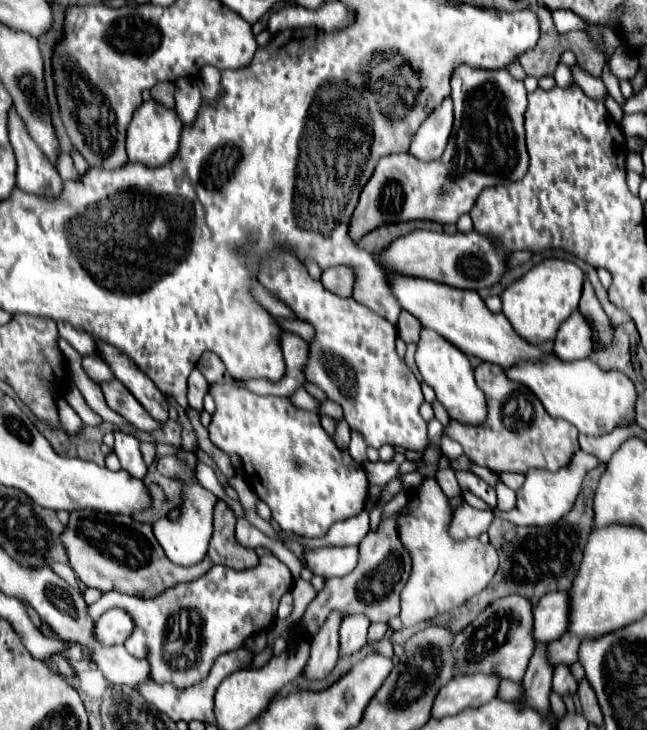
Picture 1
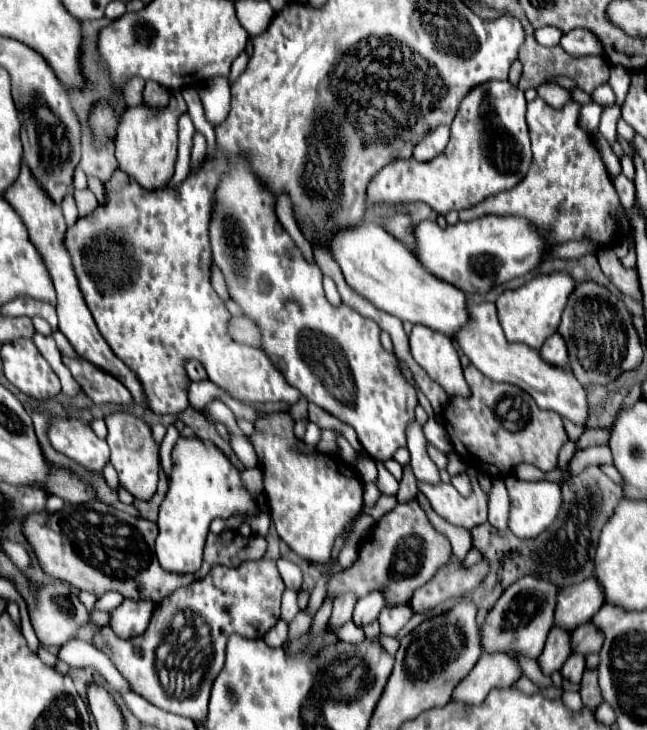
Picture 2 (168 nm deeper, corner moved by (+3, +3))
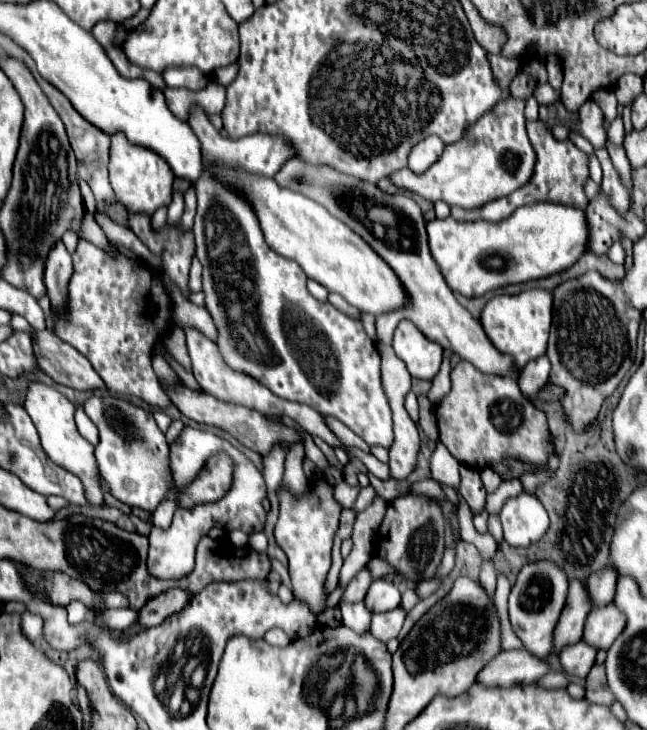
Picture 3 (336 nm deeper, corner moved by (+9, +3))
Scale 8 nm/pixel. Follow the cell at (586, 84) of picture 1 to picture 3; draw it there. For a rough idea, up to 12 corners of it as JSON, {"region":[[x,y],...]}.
{"region":[[600,89],[592,99],[612,123],[618,105],[612,89]]}

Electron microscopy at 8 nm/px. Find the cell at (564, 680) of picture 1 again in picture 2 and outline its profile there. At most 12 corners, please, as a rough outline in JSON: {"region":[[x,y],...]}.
{"region":[[572,653],[562,665],[560,675],[580,683],[584,671],[584,655]]}

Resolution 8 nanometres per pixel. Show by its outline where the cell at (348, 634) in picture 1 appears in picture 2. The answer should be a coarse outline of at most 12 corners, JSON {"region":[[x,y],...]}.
{"region":[[370,593],[356,603],[352,623],[362,627],[378,619],[382,595]]}

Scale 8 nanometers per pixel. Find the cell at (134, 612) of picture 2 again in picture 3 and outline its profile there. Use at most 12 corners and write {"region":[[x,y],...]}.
{"region":[[170,589],[140,609],[138,623],[160,625],[180,613],[192,593]]}

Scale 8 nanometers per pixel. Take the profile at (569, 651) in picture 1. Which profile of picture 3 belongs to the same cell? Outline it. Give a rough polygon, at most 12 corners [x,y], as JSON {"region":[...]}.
{"region":[[614,603],[594,607],[584,641],[608,649],[622,633],[626,617]]}

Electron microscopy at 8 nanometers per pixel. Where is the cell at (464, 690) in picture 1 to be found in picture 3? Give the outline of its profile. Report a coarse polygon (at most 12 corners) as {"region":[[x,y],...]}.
{"region":[[528,649],[498,653],[482,685],[530,685],[550,671]]}

